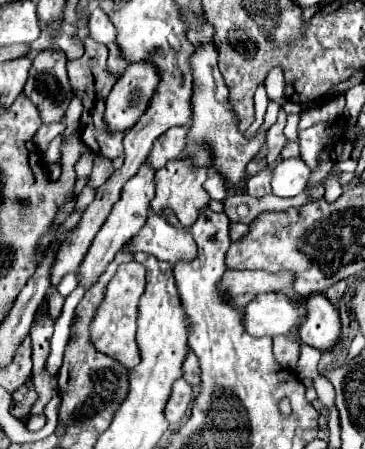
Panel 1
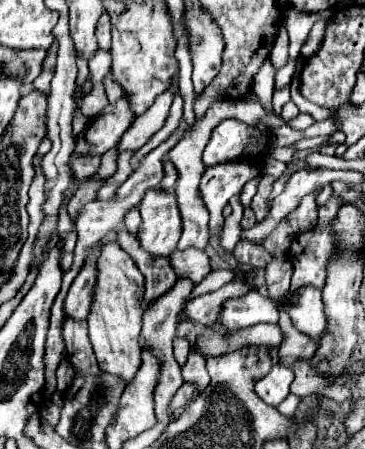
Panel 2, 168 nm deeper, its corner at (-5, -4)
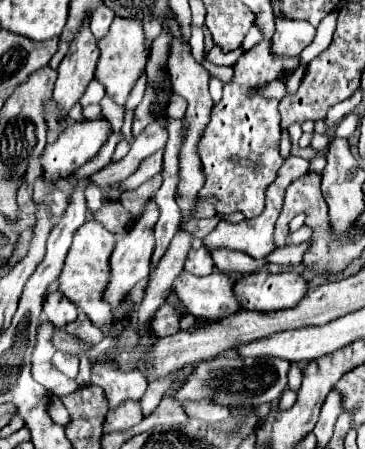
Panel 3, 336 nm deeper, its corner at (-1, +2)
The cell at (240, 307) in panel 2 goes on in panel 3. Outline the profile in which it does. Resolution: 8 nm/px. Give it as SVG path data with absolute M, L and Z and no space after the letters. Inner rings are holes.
M183 270L181 276L177 276L177 282L173 282L173 292L197 318L219 320L241 310L235 300L233 280L223 272L195 276Z

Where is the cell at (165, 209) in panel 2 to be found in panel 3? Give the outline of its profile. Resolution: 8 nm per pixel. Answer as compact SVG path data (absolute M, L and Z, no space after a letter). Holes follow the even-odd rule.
M153 200L147 202L141 218L137 220L135 228L131 230L131 234L125 234L121 238L117 238L117 244L115 244L115 250L109 258L109 268L111 268L111 276L109 276L109 284L105 286L105 292L103 292L103 300L107 300L111 304L113 310L117 310L117 306L129 296L129 292L133 290L133 286L147 278L149 276L149 264L151 264L151 254L153 254L153 246L155 246L155 240L153 240L153 226L159 218L159 208Z

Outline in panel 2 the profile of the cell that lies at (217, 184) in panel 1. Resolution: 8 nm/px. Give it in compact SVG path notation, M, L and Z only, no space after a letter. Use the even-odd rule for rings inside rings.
M280 26L277 32L277 38L275 38L275 44L273 45L271 54L271 62L276 70L279 70L288 61L288 47L289 37L287 30L284 26Z

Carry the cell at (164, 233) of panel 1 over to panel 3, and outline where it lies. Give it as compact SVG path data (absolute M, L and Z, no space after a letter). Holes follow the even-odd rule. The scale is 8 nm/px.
M205 248L189 250L187 260L185 260L185 270L189 270L191 274L197 274L197 276L207 276L213 272L213 268L215 268L213 258Z

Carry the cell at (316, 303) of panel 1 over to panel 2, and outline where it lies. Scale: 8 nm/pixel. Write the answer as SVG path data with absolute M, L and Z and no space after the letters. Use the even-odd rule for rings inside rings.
M305 286L291 298L289 316L299 332L309 336L311 340L319 340L325 336L327 318L323 310L323 294L319 288Z

